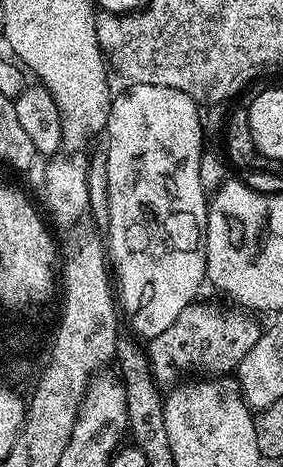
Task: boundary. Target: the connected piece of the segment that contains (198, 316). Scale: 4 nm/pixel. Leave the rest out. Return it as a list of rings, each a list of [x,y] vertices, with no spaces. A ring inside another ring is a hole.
[[[201,303],[189,305],[180,311],[172,327],[149,338],[146,357],[150,361],[150,374],[159,386],[173,386],[185,369],[199,369],[202,375],[233,374],[237,370],[240,359],[256,347],[256,339],[260,339],[263,326],[258,325],[257,316],[238,307],[230,308],[217,309],[214,305]]]

